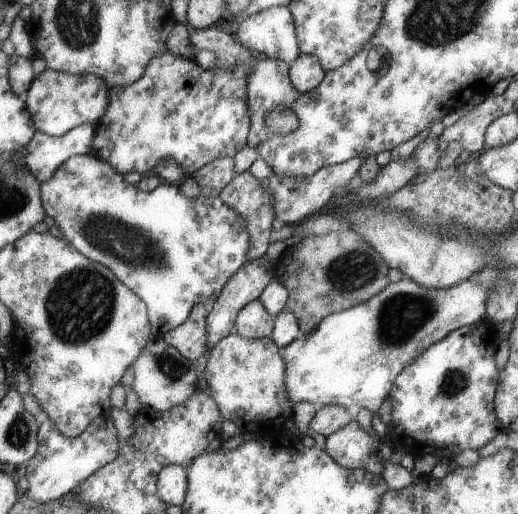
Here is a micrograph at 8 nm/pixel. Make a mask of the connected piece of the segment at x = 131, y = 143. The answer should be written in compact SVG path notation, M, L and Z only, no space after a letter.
M171 52L158 55L150 66L146 68L144 76L140 80L133 82L132 85L123 87L110 87L110 106L107 109L105 116L102 120L98 121L97 136L93 142L92 155L96 155L98 158L109 162L117 171L120 171L123 175L127 172L138 171L143 176L153 175L154 168L160 160L175 160L185 170L185 174L195 173L199 168L202 168L205 164L212 162L213 160L233 156L247 145L246 138L248 138L248 130L250 130L250 111L246 103L247 100L247 76L249 73L249 67L246 65L238 65L234 69L219 69L217 66L211 70L204 70L200 67L195 59L184 59L172 54Z

